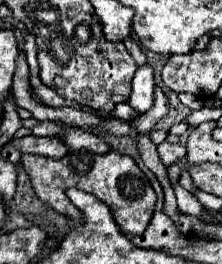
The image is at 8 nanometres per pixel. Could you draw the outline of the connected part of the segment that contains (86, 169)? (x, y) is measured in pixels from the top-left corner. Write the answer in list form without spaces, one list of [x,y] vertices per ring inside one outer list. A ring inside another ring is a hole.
[[[79,149],[79,151],[69,151],[63,159],[25,155],[25,157],[21,157],[21,161],[23,161],[25,171],[31,177],[33,189],[39,195],[39,199],[75,223],[83,221],[83,213],[79,213],[79,209],[69,201],[69,197],[65,197],[65,191],[69,187],[87,191],[87,193],[99,197],[103,203],[107,203],[117,225],[125,233],[141,235],[145,231],[145,225],[149,225],[149,221],[153,217],[157,195],[155,195],[149,179],[145,177],[145,173],[137,167],[137,163],[129,155],[121,155],[115,151],[99,155],[99,153],[93,153],[87,149]]]

